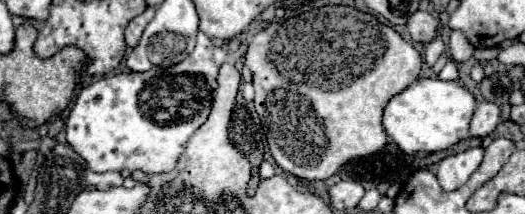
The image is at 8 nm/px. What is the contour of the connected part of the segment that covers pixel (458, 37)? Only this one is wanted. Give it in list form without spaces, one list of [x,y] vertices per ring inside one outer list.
[[[453,30],[451,38],[449,38],[449,50],[455,62],[463,62],[469,60],[475,52],[475,46],[465,38],[465,34],[461,30]]]

